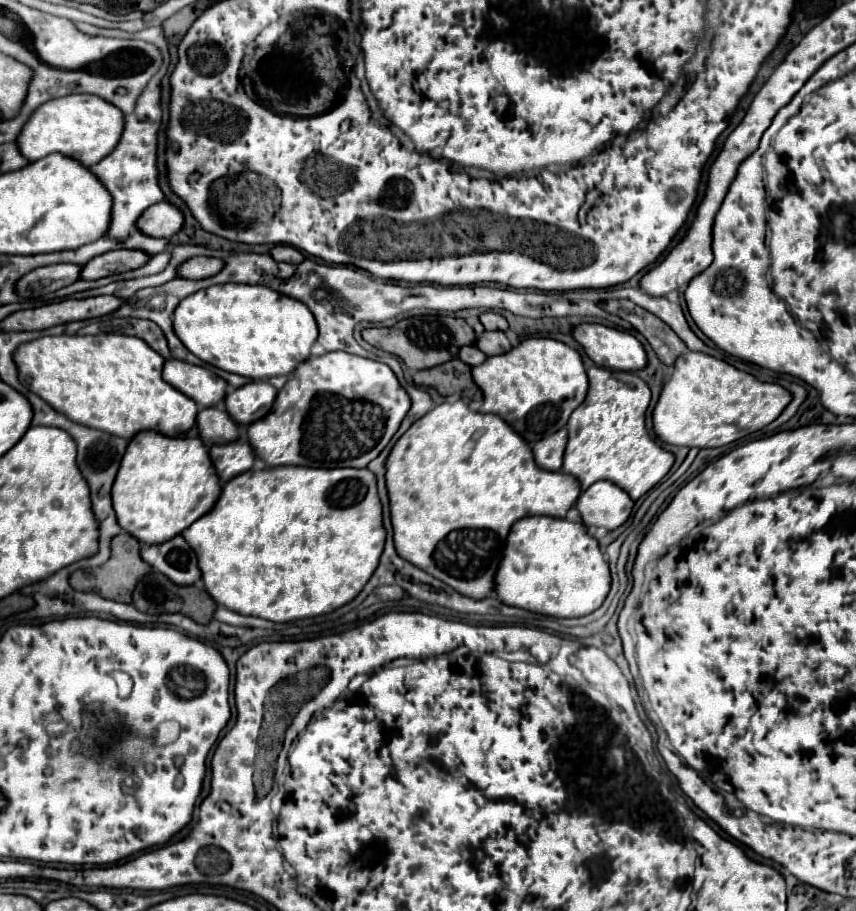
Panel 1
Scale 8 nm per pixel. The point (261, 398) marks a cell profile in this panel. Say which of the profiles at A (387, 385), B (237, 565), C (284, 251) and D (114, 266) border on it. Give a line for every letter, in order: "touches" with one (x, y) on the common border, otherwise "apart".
A: touches (267, 413)
B: apart
C: apart
D: apart

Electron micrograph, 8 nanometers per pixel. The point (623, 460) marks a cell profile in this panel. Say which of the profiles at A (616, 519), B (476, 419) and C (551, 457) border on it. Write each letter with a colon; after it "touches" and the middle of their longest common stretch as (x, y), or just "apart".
A: touches (615, 484)
B: touches (575, 478)
C: touches (565, 448)

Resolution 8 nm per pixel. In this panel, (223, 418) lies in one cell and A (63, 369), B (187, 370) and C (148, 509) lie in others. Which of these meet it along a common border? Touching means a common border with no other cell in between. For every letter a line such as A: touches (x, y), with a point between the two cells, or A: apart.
A: touches (197, 423)
B: touches (211, 406)
C: touches (203, 443)

